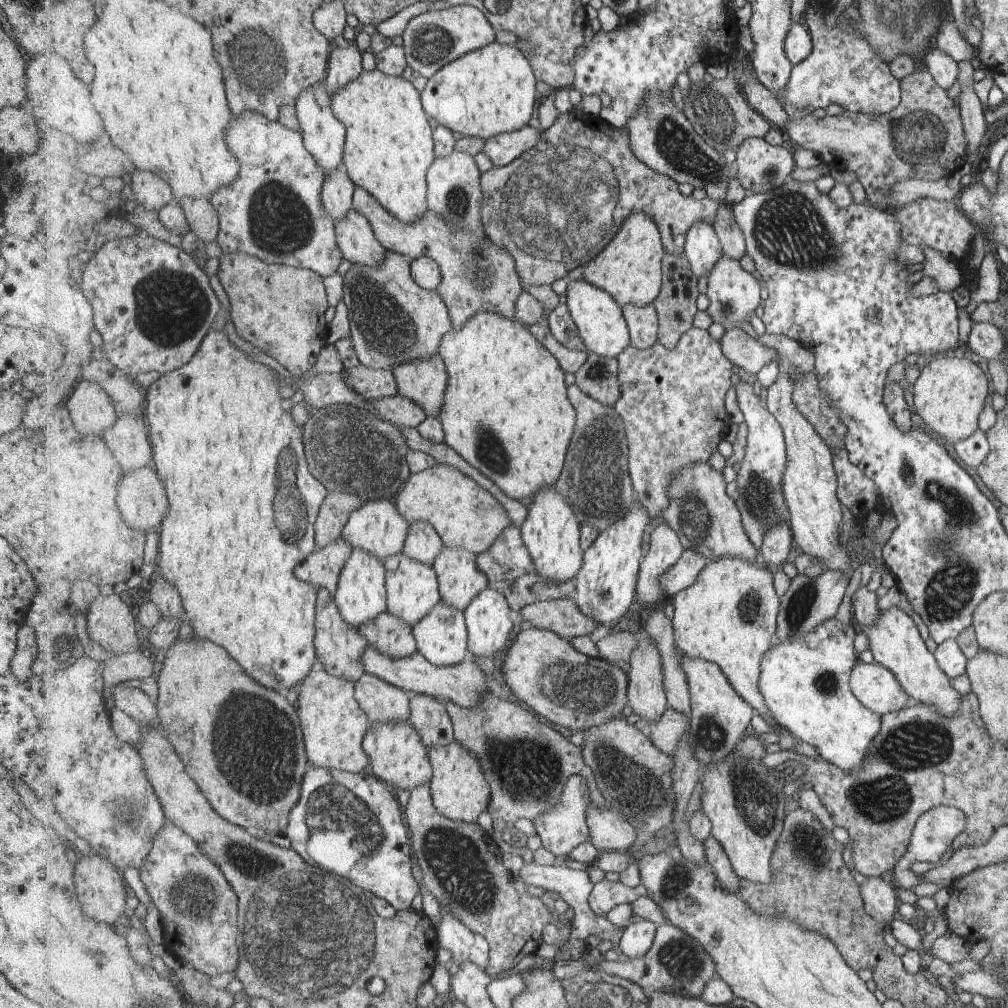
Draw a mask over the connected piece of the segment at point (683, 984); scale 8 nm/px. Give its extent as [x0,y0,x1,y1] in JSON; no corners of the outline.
[552,922,717,999]

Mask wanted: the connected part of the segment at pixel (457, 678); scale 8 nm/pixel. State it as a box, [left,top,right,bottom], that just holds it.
[362,646,487,707]

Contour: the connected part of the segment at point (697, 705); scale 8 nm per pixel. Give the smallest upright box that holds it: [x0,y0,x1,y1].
[681,654,755,766]

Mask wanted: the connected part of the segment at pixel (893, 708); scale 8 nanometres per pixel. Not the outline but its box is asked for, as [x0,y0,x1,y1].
[851,660,911,716]

